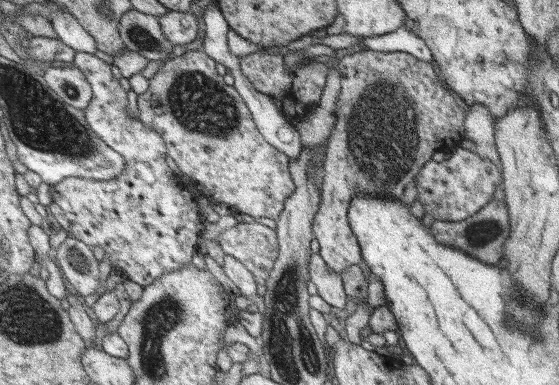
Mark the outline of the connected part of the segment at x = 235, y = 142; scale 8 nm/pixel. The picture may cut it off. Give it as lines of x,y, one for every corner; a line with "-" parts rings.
203,50
186,51
182,56
165,61
163,68
150,79
148,89
139,96
138,119
128,116
128,92
121,88
119,80
113,78
112,64
107,64
95,54
76,51
73,65
82,71
93,90
93,99
84,109
85,120
99,138
125,157
126,168
114,180
65,178
53,186
53,198
71,224
75,238
89,246
102,248
104,258
109,258
112,266
120,268
129,280
146,287
163,275
189,264
197,252
200,206
195,202
193,191
187,190
181,178
173,174
167,164
167,155
179,164
198,193
211,202
226,204
241,217
277,220
283,200
293,192
292,178
287,172
287,156
267,144
259,130
251,124
245,102
237,90
223,84
215,72
213,60

